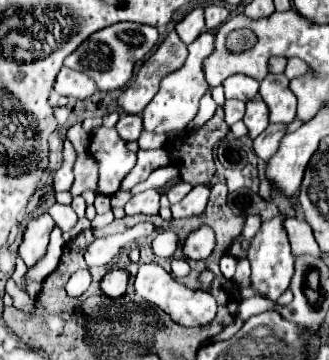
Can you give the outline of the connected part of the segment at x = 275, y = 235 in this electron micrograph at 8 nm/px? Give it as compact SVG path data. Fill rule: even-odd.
M283 216L263 222L259 234L253 238L249 248L249 262L251 262L251 282L257 292L263 294L283 294L289 288L293 276L293 254L289 248L287 234L283 230Z

